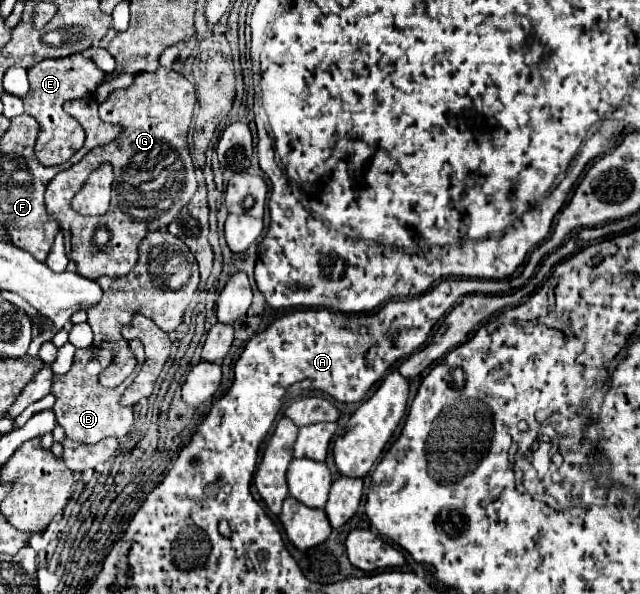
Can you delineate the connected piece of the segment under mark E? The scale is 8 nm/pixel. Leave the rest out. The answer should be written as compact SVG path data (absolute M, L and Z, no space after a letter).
M70 55L64 59L44 59L42 63L36 63L28 69L28 81L30 91L26 93L24 109L28 115L32 115L40 123L40 135L36 139L36 159L42 165L60 165L68 161L76 147L82 147L84 143L84 131L74 117L70 117L62 105L68 99L82 99L94 95L98 85L104 81L104 71L100 71L90 59L84 55Z

